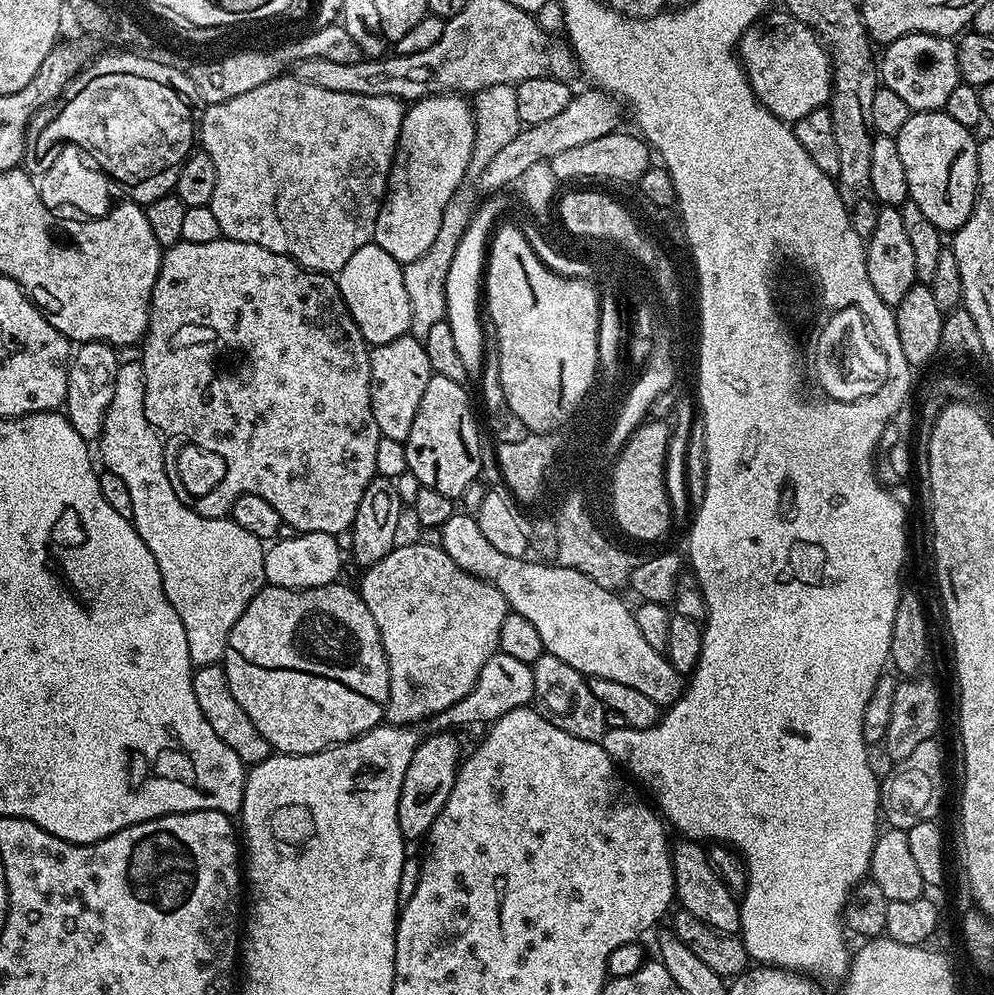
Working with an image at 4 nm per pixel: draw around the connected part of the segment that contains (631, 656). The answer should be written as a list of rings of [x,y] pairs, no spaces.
[[[460,510],[453,511],[452,517],[439,528],[441,530],[440,547],[444,549],[444,553],[462,570],[471,572],[479,580],[488,580],[494,586],[498,586],[498,590],[502,590],[506,598],[509,609],[522,614],[522,618],[528,619],[538,629],[538,638],[542,638],[542,646],[547,655],[562,658],[566,666],[574,666],[574,670],[584,673],[589,678],[594,676],[610,678],[610,682],[622,682],[622,686],[631,686],[641,694],[646,694],[646,698],[650,698],[650,702],[658,706],[671,706],[684,691],[685,677],[678,670],[674,670],[674,666],[665,653],[654,650],[653,646],[646,642],[642,631],[638,630],[633,609],[627,608],[616,597],[619,595],[613,589],[598,586],[598,582],[586,578],[586,574],[573,568],[562,568],[555,563],[552,563],[553,565],[530,564],[529,559],[500,553],[484,537],[482,530],[478,530],[475,515],[468,513],[467,516]]]

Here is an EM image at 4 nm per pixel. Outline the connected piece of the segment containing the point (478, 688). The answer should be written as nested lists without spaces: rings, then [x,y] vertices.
[[[499,650],[489,658],[486,666],[482,666],[482,674],[478,674],[478,682],[474,682],[474,690],[466,694],[454,706],[442,710],[433,716],[430,724],[436,732],[455,729],[455,724],[491,725],[493,720],[502,718],[502,714],[510,714],[510,710],[529,707],[534,700],[534,674],[531,664],[518,662],[518,658],[510,658],[510,654]]]

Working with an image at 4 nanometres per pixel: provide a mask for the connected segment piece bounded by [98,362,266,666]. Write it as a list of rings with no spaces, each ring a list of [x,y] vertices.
[[[125,363],[120,369],[114,398],[108,407],[104,419],[104,428],[98,437],[100,456],[104,459],[103,467],[109,472],[118,474],[122,482],[126,482],[126,490],[130,490],[130,506],[132,524],[137,534],[146,542],[150,554],[154,554],[154,562],[158,562],[158,570],[162,574],[164,593],[174,606],[178,618],[182,618],[182,626],[186,630],[186,642],[190,646],[190,658],[193,665],[220,664],[230,638],[230,630],[234,622],[246,610],[246,606],[265,587],[264,549],[260,544],[261,537],[255,532],[238,526],[231,518],[213,518],[201,514],[195,507],[189,506],[174,490],[164,465],[164,444],[161,433],[153,428],[146,418],[144,409],[144,371],[139,363]]]

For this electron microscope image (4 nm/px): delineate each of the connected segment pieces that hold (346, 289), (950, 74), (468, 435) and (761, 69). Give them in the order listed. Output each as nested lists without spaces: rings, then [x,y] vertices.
[[[375,242],[354,250],[350,262],[346,262],[346,266],[342,266],[342,270],[335,277],[335,282],[344,299],[344,305],[348,308],[362,338],[369,346],[394,342],[394,338],[409,335],[412,327],[412,311],[410,310],[410,294],[407,293],[404,269],[397,260],[390,258],[390,254],[386,254],[386,250],[382,250]]]
[[[915,32],[906,34],[898,38],[894,43],[887,45],[883,49],[884,57],[881,55],[878,60],[878,76],[882,81],[883,87],[894,90],[902,102],[912,112],[934,112],[943,109],[946,98],[950,98],[954,86],[962,83],[960,71],[958,70],[958,58],[956,57],[956,45],[947,36],[931,36]]]
[[[432,375],[430,382],[426,382],[422,402],[418,402],[418,414],[414,414],[410,434],[402,441],[403,463],[408,463],[405,464],[407,471],[418,478],[420,486],[453,498],[459,498],[475,482],[476,476],[481,475],[479,440],[482,428],[480,431],[476,425],[472,400],[466,389],[464,384],[450,378]]]
[[[772,10],[759,22],[751,24],[740,35],[738,55],[756,99],[779,120],[785,122],[801,120],[806,118],[806,114],[810,114],[810,110],[825,107],[832,99],[832,65],[824,45],[820,43],[812,29],[795,20],[788,12]]]

